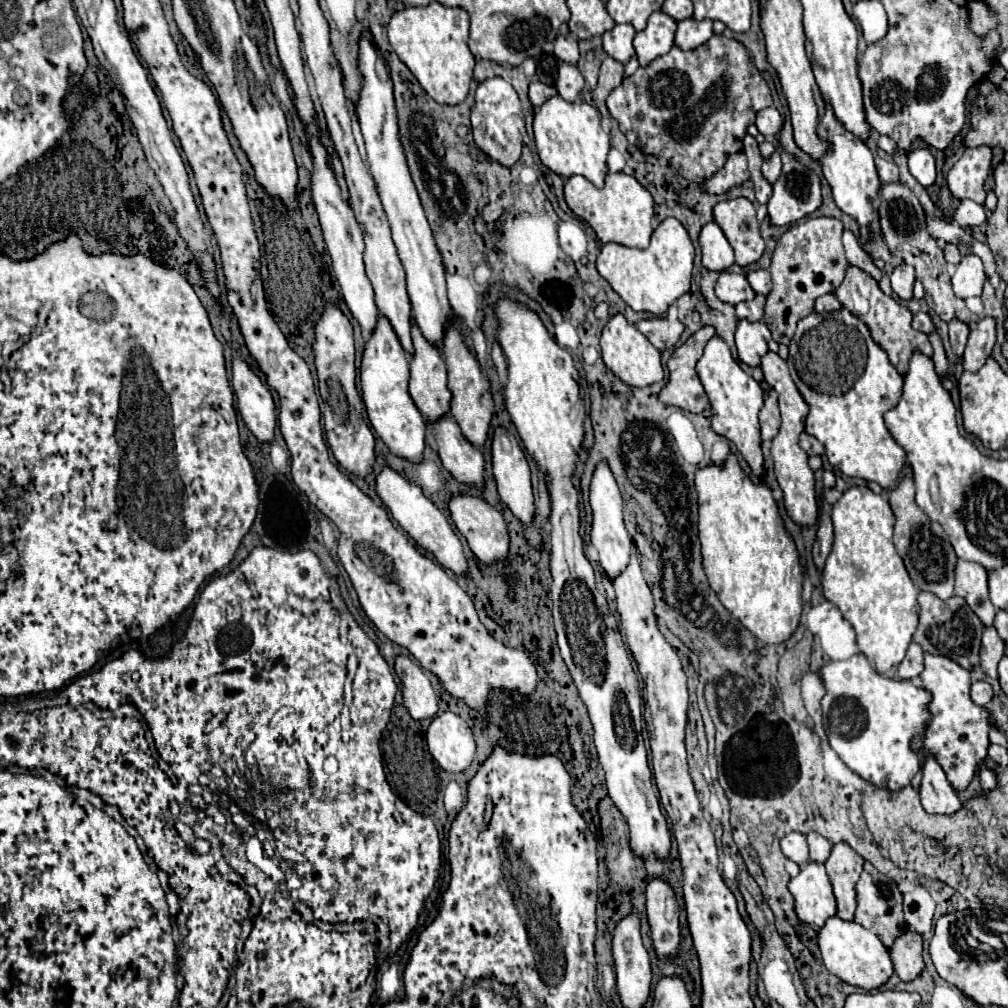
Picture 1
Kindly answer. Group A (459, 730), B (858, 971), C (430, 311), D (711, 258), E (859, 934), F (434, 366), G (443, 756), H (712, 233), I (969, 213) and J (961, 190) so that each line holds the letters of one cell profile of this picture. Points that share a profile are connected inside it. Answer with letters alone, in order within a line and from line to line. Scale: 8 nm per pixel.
A G
B E
C
D H
F
I
J

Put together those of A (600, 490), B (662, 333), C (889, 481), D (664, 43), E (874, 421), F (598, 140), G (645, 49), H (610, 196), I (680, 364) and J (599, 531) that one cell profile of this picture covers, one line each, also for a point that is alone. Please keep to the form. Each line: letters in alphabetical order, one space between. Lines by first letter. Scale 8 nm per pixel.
A J
B
C E
D G
F
H
I

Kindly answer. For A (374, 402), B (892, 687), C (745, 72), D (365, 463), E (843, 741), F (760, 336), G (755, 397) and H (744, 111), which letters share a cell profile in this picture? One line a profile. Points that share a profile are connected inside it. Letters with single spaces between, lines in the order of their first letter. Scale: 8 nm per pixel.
A
B E
C H
D
F
G

